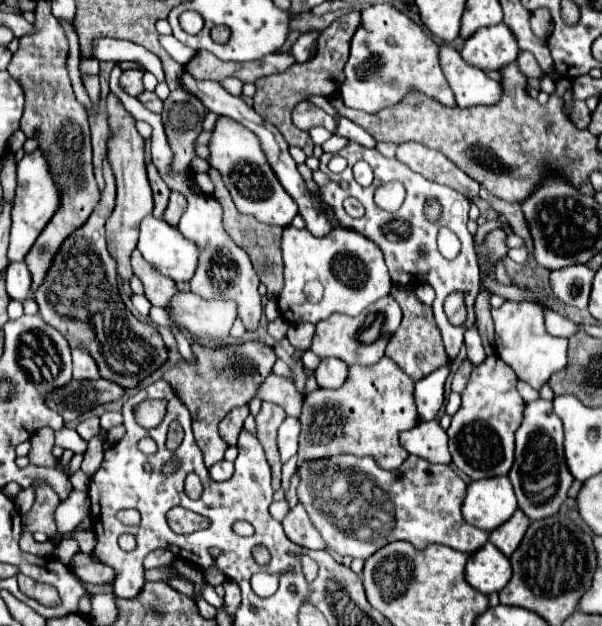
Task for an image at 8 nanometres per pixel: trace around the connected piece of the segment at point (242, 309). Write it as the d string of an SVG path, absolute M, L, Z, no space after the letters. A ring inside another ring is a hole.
M115 62L115 68L111 72L111 92L119 96L119 100L123 102L123 106L135 116L135 120L143 120L147 124L153 126L153 134L151 134L151 154L153 154L153 164L157 166L161 178L165 180L165 184L171 190L179 190L181 194L187 196L187 210L179 220L179 230L181 234L185 234L185 238L189 238L191 242L197 242L197 248L201 250L201 258L197 262L197 270L191 278L191 292L205 298L205 300L221 300L221 298L229 298L233 302L237 302L237 316L243 320L247 332L255 332L259 328L259 320L263 314L263 306L261 306L261 296L257 292L259 286L259 278L251 266L251 260L247 256L245 250L241 250L231 236L223 230L221 224L221 204L213 198L213 196L205 196L199 186L195 184L193 178L189 176L171 176L169 172L169 164L171 164L171 148L167 144L165 132L163 132L163 122L161 122L161 114L155 114L151 110L147 110L145 106L141 106L141 102L137 98L127 96L121 86L119 86L119 76L121 76L121 64Z

